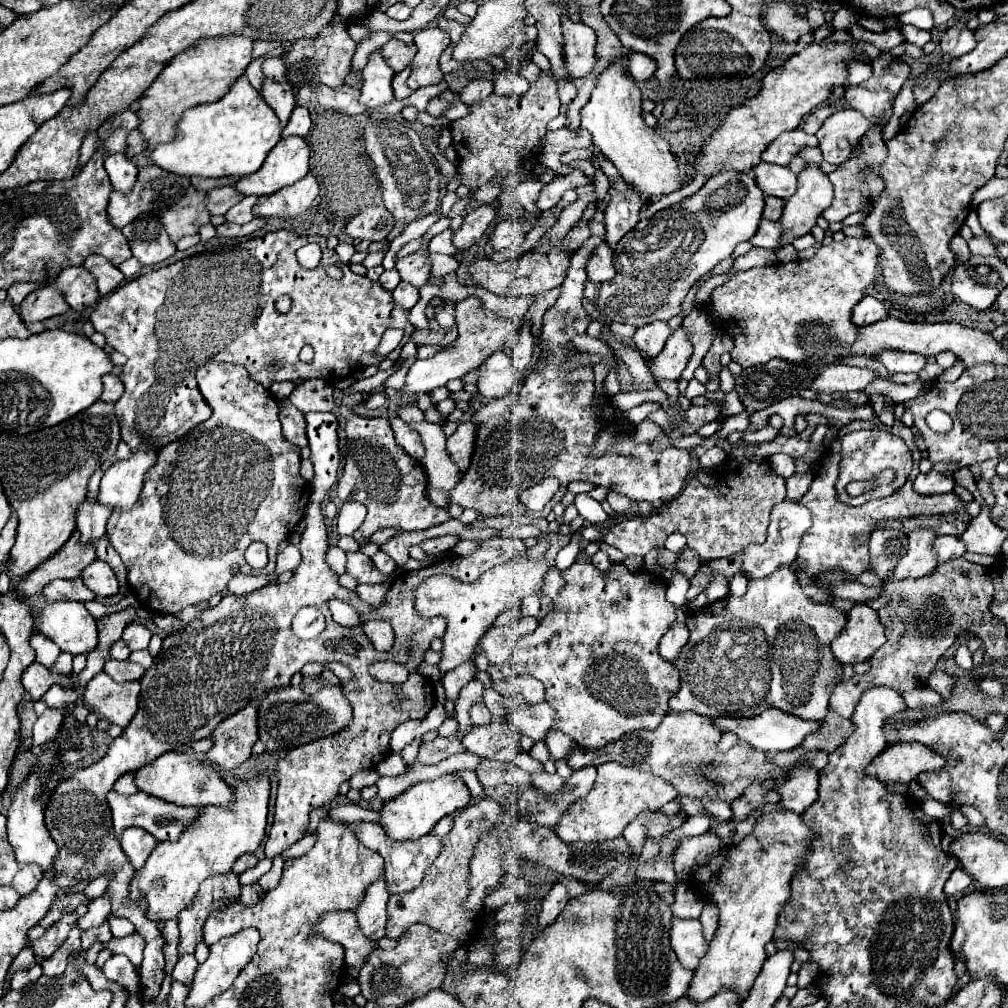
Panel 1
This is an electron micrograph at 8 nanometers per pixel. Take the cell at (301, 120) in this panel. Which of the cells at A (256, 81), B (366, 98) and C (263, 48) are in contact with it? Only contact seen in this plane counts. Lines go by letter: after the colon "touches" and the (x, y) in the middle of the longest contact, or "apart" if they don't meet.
A: apart
B: apart
C: apart

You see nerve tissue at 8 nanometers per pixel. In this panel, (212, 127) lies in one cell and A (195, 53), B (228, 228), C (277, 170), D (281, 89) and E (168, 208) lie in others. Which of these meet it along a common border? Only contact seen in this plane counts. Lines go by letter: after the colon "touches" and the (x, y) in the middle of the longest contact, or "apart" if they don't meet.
A: touches (203, 104)
B: apart
C: touches (263, 162)
D: touches (272, 109)
E: touches (170, 171)

